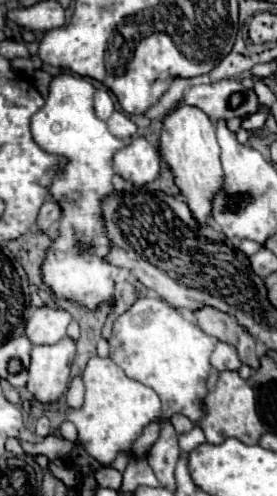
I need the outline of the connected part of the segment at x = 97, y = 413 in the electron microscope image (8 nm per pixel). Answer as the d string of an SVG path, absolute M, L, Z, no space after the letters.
M92 357L82 373L86 389L84 405L80 409L66 409L66 419L78 429L78 445L84 447L98 463L110 465L114 457L124 451L130 453L134 441L140 437L146 425L158 421L162 415L162 405L154 389L126 377L126 373L112 361Z

